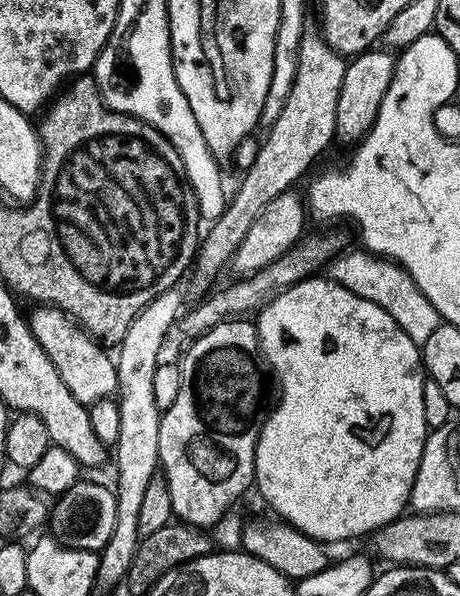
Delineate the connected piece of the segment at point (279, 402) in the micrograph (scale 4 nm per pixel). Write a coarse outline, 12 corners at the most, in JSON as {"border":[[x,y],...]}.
{"border":[[310,277],[256,312],[256,490],[322,545],[401,518],[421,348]]}

